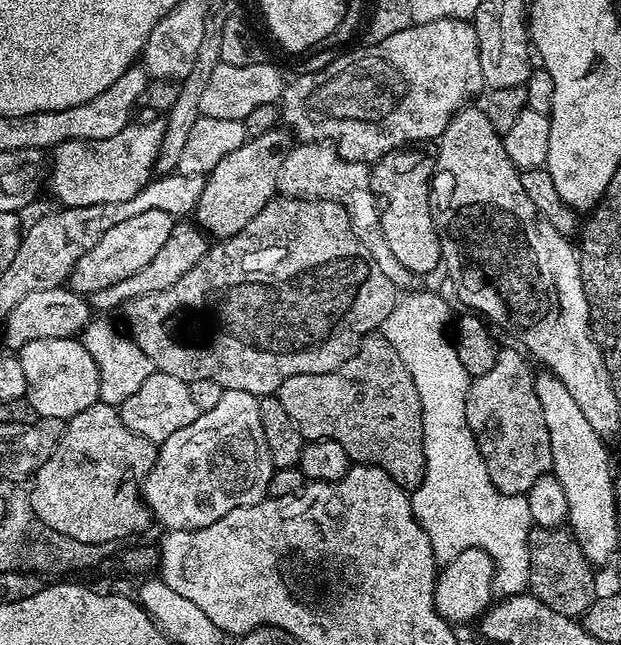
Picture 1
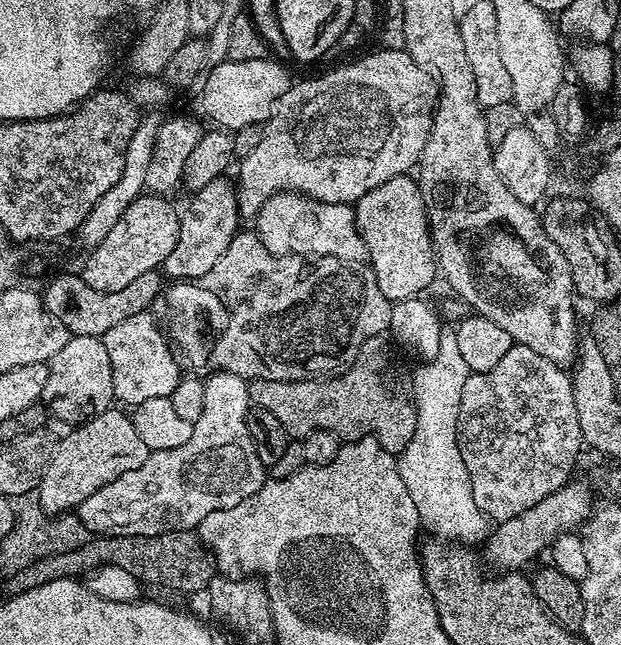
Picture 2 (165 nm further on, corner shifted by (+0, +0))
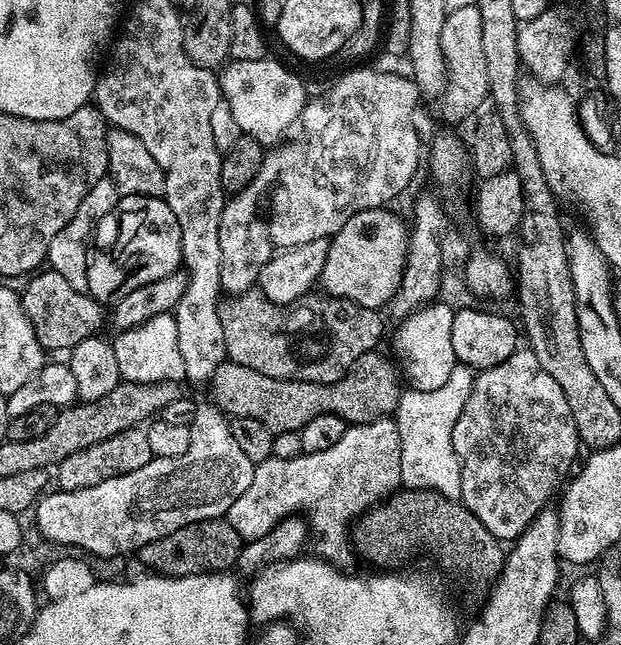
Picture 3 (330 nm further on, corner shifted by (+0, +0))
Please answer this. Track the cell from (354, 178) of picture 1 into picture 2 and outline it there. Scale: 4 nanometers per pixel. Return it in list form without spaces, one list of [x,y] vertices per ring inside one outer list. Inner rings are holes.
[[[279,192],[262,202],[258,214],[254,217],[254,224],[256,235],[276,256],[309,252],[312,258],[335,258],[340,262],[364,262],[368,259],[366,242],[362,242],[360,237],[356,225],[356,210],[351,204],[327,204],[321,200],[311,200],[302,192]]]

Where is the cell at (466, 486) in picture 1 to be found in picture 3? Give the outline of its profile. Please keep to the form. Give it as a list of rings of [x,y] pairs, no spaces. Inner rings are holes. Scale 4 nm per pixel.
[[[457,363],[456,368],[450,370],[450,378],[446,378],[446,382],[438,386],[438,390],[401,391],[394,419],[402,446],[400,483],[404,488],[434,490],[443,496],[459,497],[462,474],[452,435],[454,422],[458,422],[458,414],[462,414],[462,406],[466,406],[466,398],[470,398],[473,379],[473,369]]]

